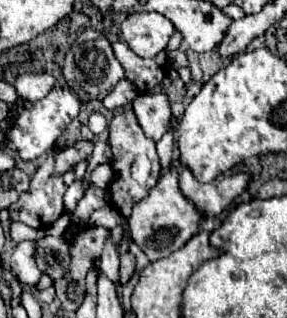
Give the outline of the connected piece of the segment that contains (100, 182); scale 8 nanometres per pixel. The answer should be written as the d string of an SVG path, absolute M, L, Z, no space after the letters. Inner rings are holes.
M97 165L95 171L91 173L91 183L99 189L107 189L109 183L113 181L113 169L111 165Z

